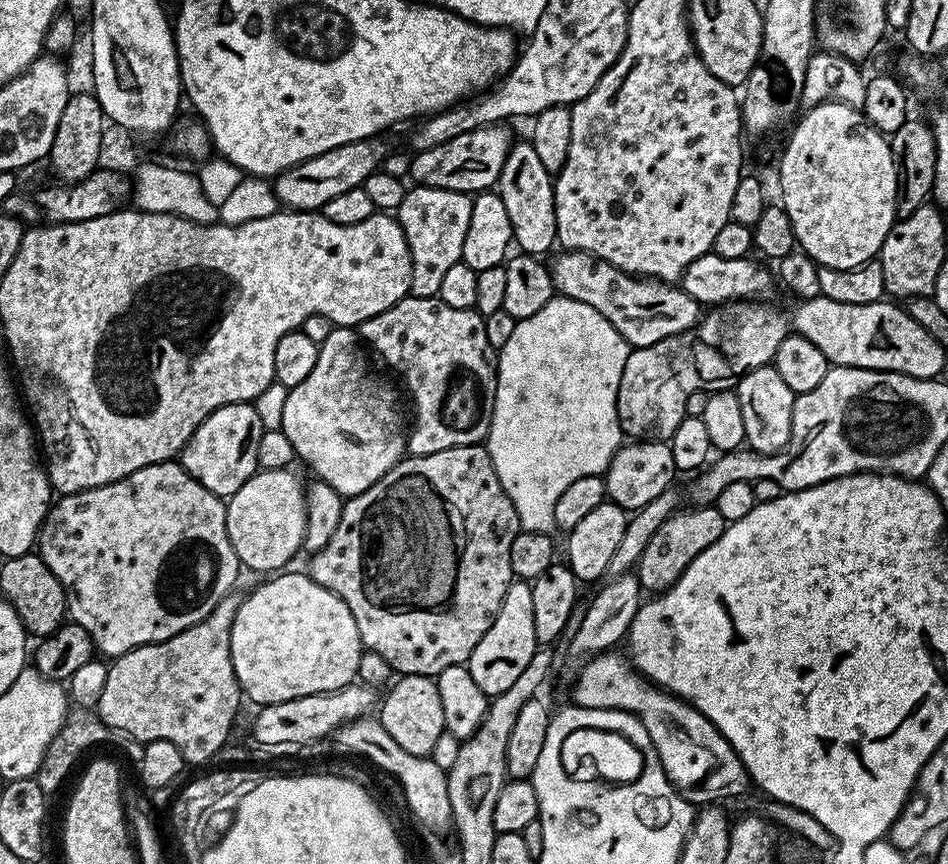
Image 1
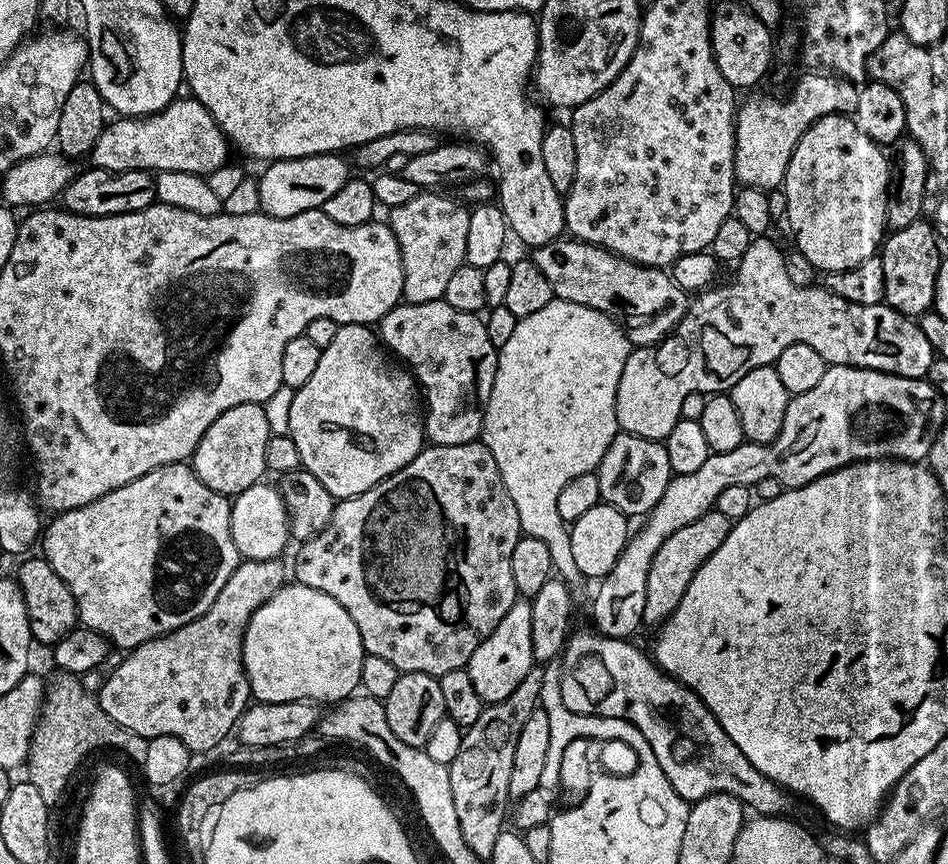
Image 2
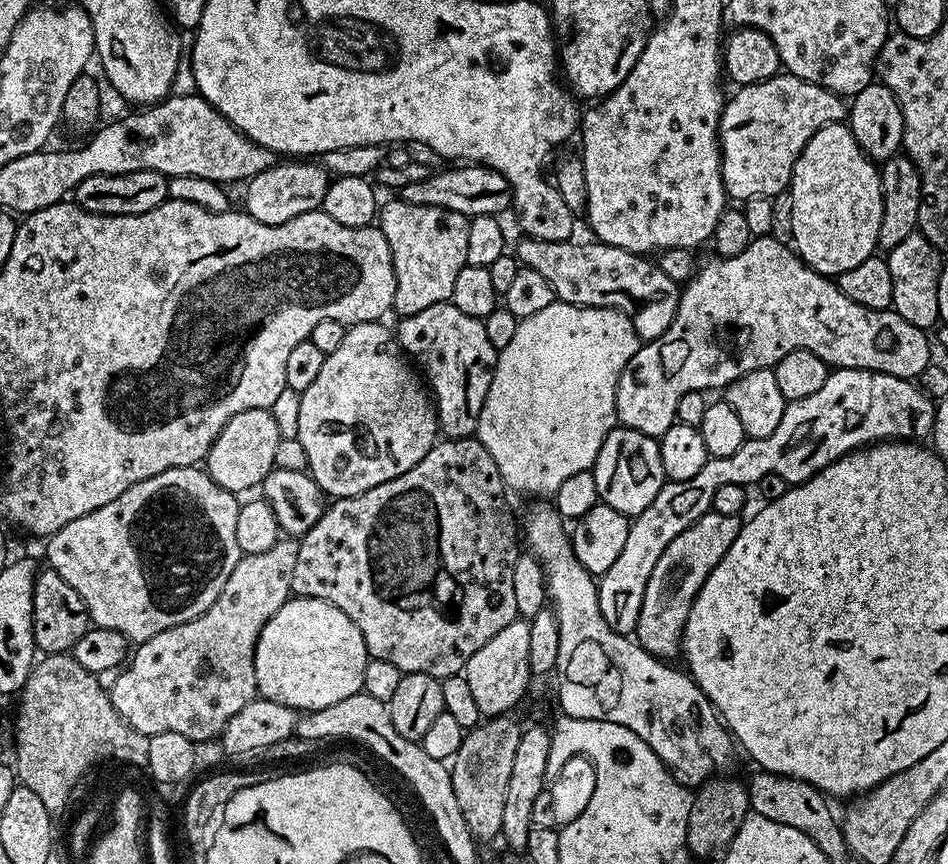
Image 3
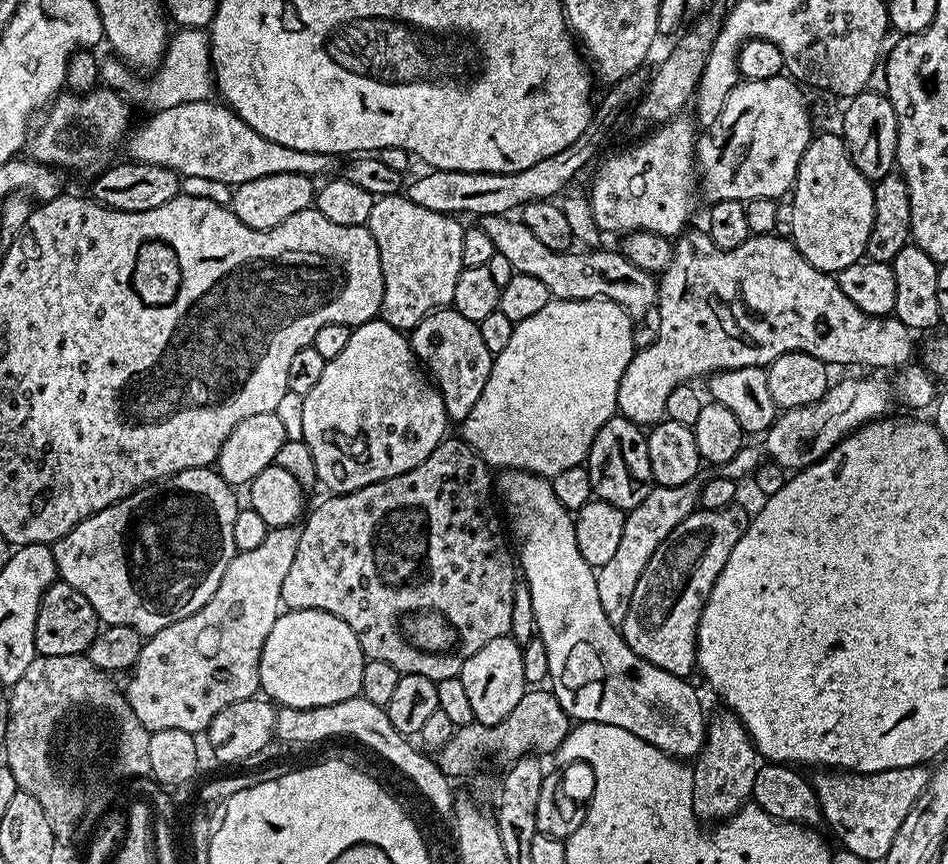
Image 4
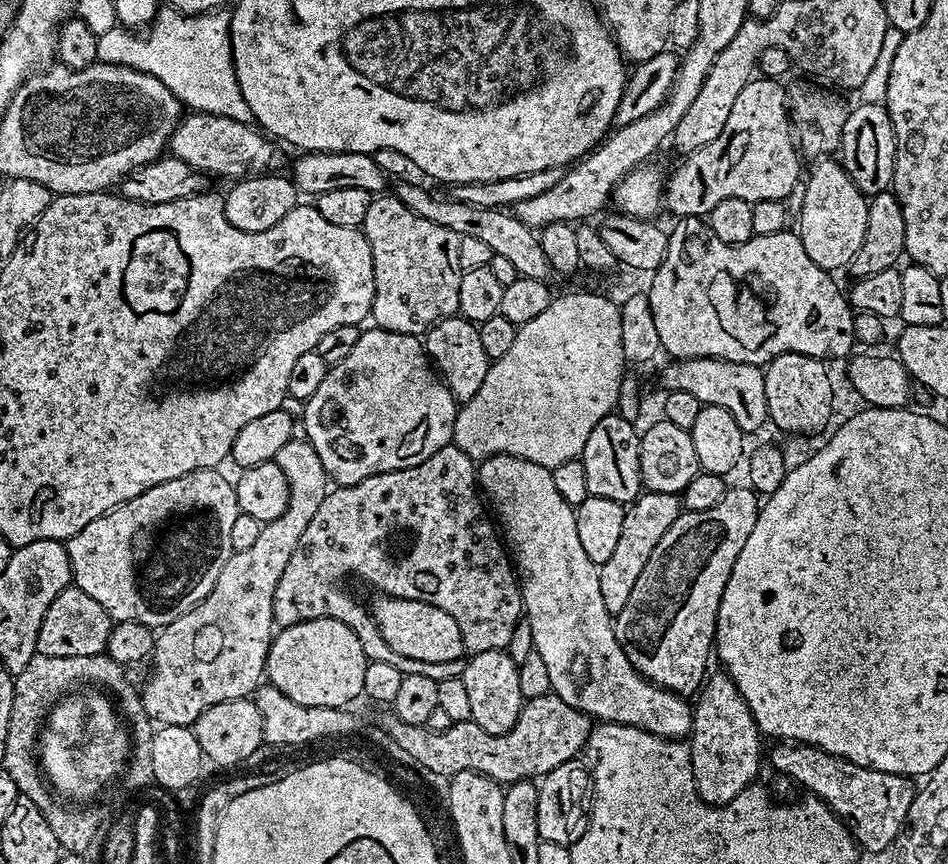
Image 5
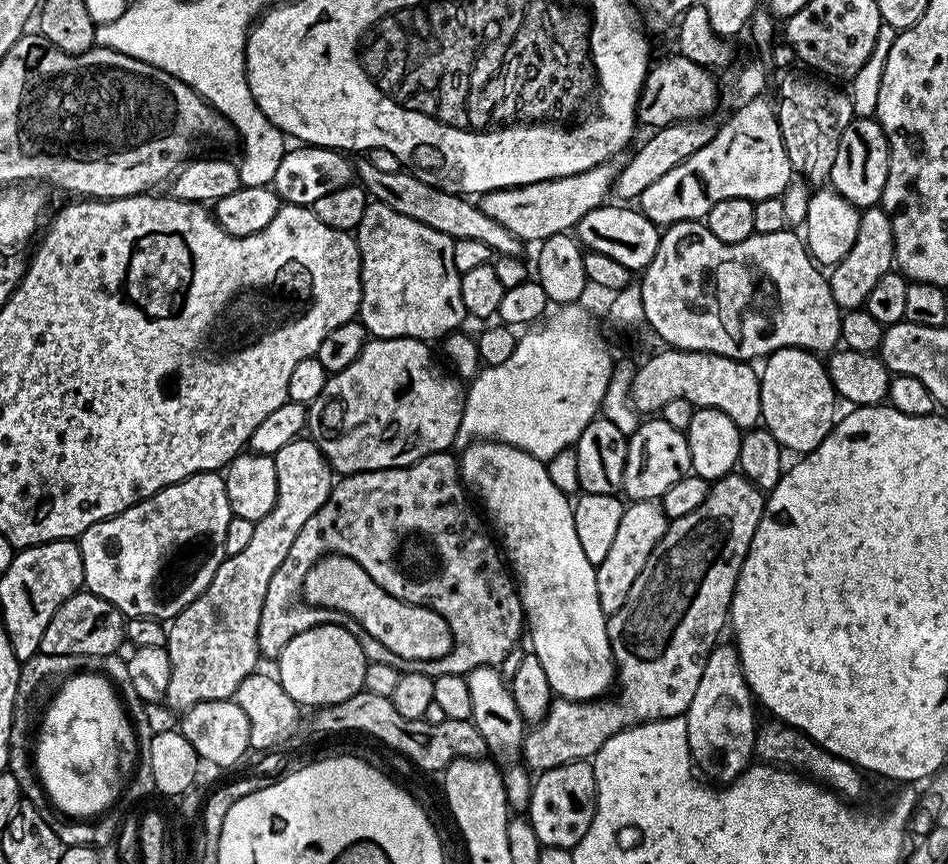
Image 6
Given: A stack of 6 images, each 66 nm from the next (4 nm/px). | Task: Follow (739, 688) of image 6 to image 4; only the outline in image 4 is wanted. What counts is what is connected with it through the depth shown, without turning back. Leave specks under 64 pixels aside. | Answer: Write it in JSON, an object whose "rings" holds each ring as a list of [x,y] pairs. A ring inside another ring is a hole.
{"rings":[[[720,710],[716,717],[709,719],[704,733],[704,748],[699,756],[695,757],[692,768],[692,808],[696,811],[696,819],[701,822],[723,822],[729,820],[735,812],[740,811],[745,804],[749,803],[754,778],[760,773],[762,757],[756,751],[756,745],[748,736],[744,724],[731,710]]]}

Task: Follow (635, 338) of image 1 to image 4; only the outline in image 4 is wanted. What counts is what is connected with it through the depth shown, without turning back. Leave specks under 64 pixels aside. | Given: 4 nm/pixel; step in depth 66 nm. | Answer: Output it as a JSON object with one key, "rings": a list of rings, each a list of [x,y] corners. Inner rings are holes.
{"rings":[[[511,215],[479,217],[478,227],[494,242],[496,252],[510,262],[513,273],[530,274],[547,286],[558,300],[613,300],[627,310],[633,321],[640,319],[658,304],[658,280],[655,275],[630,262],[623,251],[556,251],[536,238],[527,226]]]}

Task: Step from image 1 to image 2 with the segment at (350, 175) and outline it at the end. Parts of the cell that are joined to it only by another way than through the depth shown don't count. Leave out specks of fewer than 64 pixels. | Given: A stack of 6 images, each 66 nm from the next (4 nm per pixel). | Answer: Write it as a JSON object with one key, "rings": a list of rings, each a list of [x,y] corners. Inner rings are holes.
{"rings":[[[323,152],[317,156],[303,156],[293,160],[274,160],[258,176],[259,211],[274,218],[294,218],[315,208],[323,209],[324,204],[350,178],[350,164],[343,155]]]}

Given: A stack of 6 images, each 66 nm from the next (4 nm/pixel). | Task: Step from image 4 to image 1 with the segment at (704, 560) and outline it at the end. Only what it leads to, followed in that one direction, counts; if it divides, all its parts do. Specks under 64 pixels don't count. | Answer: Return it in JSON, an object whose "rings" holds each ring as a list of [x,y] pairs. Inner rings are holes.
{"rings":[[[696,506],[691,510],[693,512],[673,512],[666,522],[662,522],[662,526],[658,526],[646,550],[642,550],[642,558],[634,569],[634,575],[645,589],[663,590],[678,582],[686,566],[690,566],[690,562],[694,562],[694,558],[702,554],[706,546],[718,542],[718,538],[724,533],[726,522],[722,514],[718,514],[716,507]]]}

